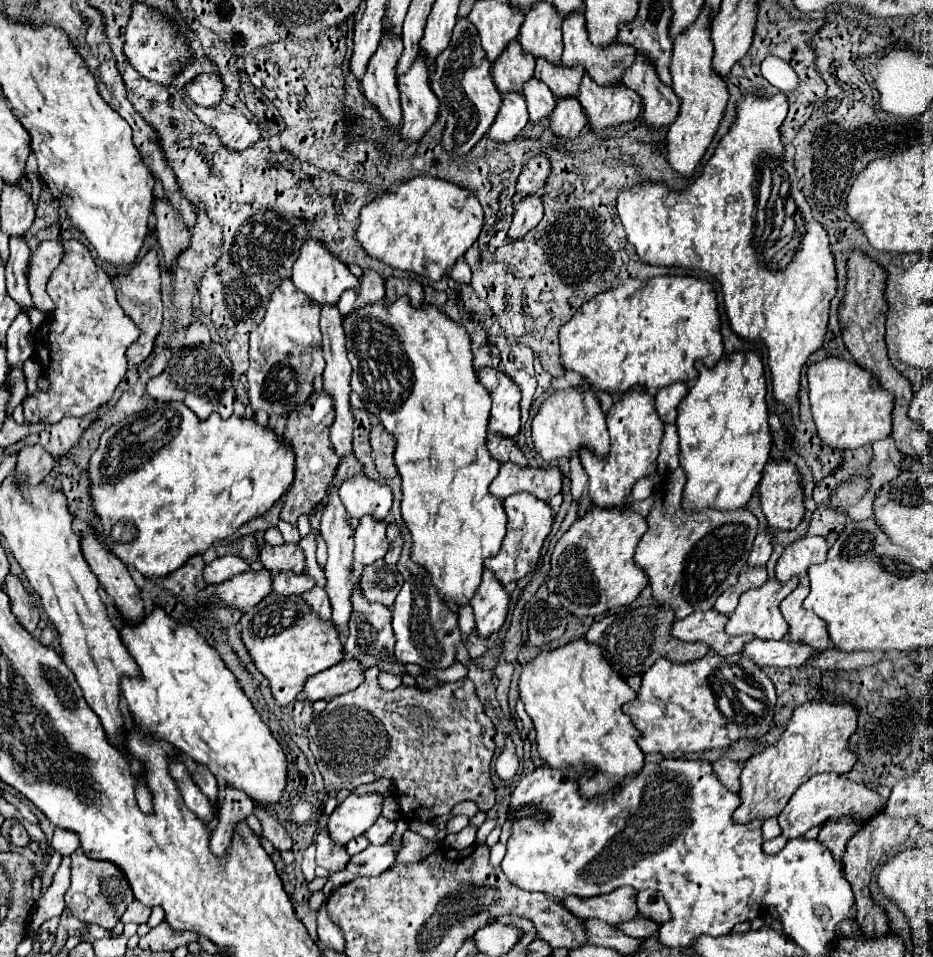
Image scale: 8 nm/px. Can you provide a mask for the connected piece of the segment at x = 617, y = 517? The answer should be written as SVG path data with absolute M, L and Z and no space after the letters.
M625 504L619 508L591 508L583 518L577 518L573 526L559 538L551 554L549 592L557 594L559 602L575 616L597 616L609 608L631 604L639 592L649 584L647 574L635 564L633 554L637 542L647 532L647 518L637 512L625 512Z

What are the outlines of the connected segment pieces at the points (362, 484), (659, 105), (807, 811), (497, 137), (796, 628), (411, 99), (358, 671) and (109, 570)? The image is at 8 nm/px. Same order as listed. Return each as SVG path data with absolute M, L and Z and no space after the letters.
M365 474L347 478L339 488L339 496L353 518L371 514L377 520L385 520L393 502L391 488L367 478Z
M635 56L631 68L627 68L621 82L641 96L643 116L647 124L661 128L677 118L681 106L679 96L675 96L671 86L659 80L655 68L651 68L651 64L643 60L643 56Z
M817 774L817 776L811 776L805 784L801 784L795 790L795 794L791 796L791 800L783 808L783 812L777 816L777 820L779 820L779 826L781 826L781 834L785 838L799 838L809 828L819 826L819 824L825 824L827 820L833 820L837 816L859 814L859 816L865 816L865 820L869 820L885 804L887 802L879 800L879 796L875 796L873 790L869 790L863 784L851 782L845 774L841 774L841 776L839 774Z
M509 92L501 98L501 108L487 136L495 142L511 142L519 136L521 128L529 122L527 104L519 92Z
M801 580L799 586L781 602L781 614L789 624L789 638L797 642L807 642L815 652L823 652L829 642L825 622L803 608L803 600L809 594L809 582Z
M421 50L415 64L411 64L397 84L403 106L403 138L409 142L419 142L439 114L439 100L431 90L429 68Z
M341 660L333 668L327 668L325 672L311 676L305 682L303 698L307 702L317 702L317 700L333 700L335 696L347 694L363 682L365 670L367 668L361 666L357 660Z
M89 528L89 534L81 538L81 552L99 584L109 596L113 596L115 606L119 608L119 612L123 612L121 616L131 622L139 622L145 612L139 588L129 576L127 566L97 540L93 528Z

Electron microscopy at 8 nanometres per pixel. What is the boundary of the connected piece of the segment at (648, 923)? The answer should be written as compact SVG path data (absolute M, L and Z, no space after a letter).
M637 916L629 922L621 922L617 928L621 928L627 936L633 936L633 938L649 938L653 932L659 930L659 924L653 922L653 920Z

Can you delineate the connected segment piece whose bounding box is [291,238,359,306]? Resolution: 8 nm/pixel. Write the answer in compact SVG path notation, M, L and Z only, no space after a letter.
M307 238L303 242L299 258L297 258L295 266L293 266L291 280L301 292L305 292L319 306L337 304L345 290L359 288L359 280L349 272L349 268L335 254L327 252L327 248L325 248L325 244L321 240L313 240L313 238Z

